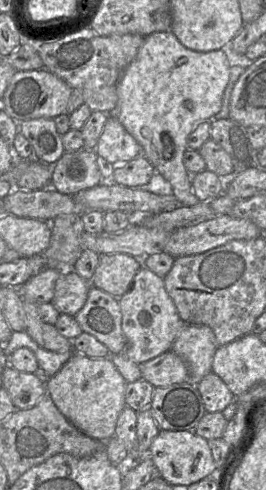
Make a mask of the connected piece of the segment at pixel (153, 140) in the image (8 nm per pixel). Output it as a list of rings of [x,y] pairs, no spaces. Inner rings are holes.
[[[171,31],[155,32],[145,37],[144,42],[142,46],[139,48],[136,57],[124,70],[118,83],[117,86],[118,101],[115,111],[112,114],[116,116],[116,118],[123,125],[126,131],[129,134],[131,134],[135,138],[135,140],[140,144],[140,146],[142,147],[142,155],[144,155],[149,160],[149,162],[154,166],[156,172],[158,172],[166,181],[168,181],[168,183],[172,188],[173,195],[176,197],[181,206],[194,206],[199,202],[199,199],[195,196],[192,189],[191,184],[192,175],[186,170],[183,162],[184,152],[188,149],[187,148],[188,136],[190,135],[190,133],[192,132],[197,123],[201,121],[213,120],[215,116],[218,114],[218,112],[221,110],[223,94],[230,78],[231,63],[232,63],[232,53],[228,58],[227,54],[222,49],[209,52],[193,51],[183,46]]]

